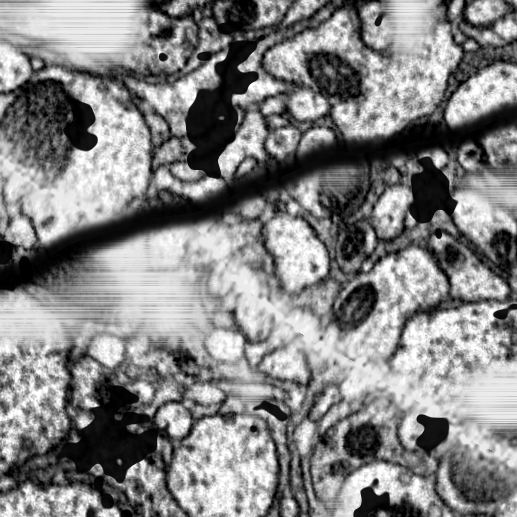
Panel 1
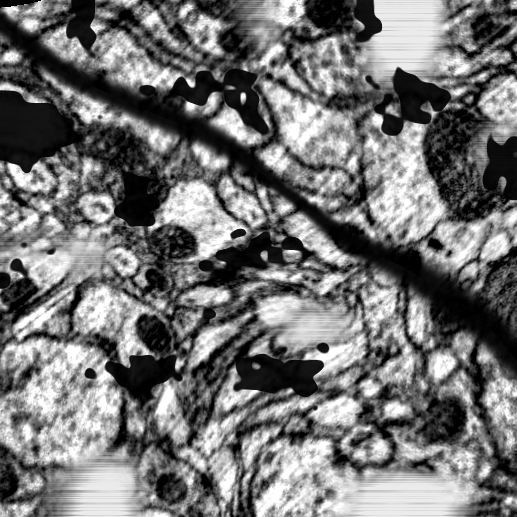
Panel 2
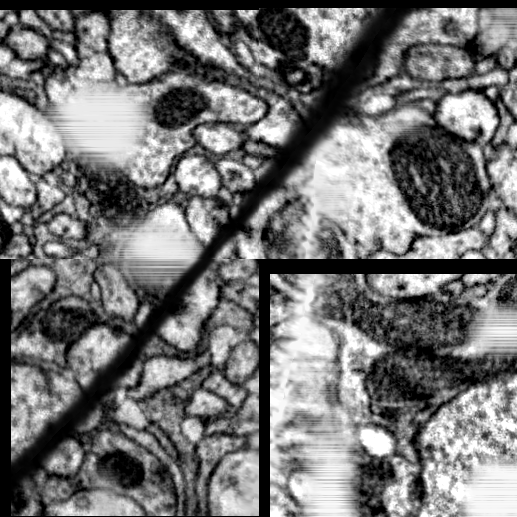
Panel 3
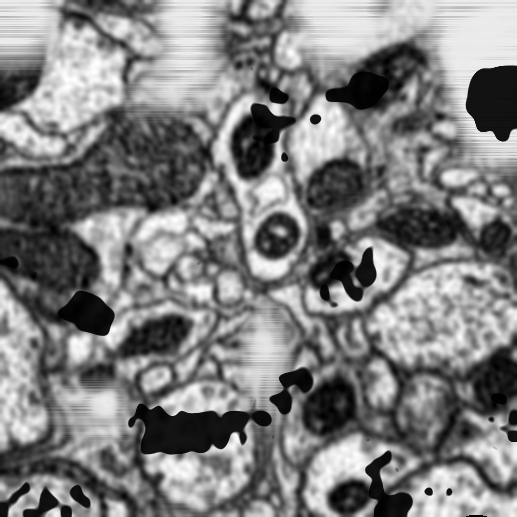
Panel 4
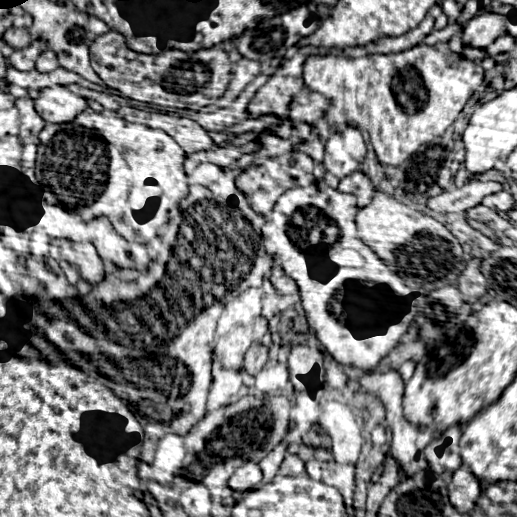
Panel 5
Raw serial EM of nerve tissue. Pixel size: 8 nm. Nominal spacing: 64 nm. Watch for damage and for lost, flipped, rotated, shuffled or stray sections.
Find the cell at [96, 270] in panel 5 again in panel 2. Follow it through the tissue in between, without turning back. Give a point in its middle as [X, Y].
[494, 249]

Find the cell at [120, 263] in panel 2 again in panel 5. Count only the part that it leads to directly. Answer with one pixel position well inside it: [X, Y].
[474, 284]

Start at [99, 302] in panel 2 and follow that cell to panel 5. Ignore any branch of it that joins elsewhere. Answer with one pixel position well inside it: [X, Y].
[469, 371]

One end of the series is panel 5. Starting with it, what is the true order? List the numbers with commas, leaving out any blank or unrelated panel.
5, 4, 3, 1, 2

